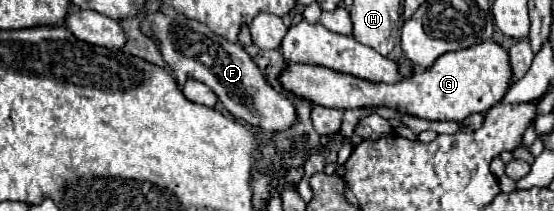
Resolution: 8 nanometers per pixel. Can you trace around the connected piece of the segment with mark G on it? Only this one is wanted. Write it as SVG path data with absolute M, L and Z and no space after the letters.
M485 41L463 51L451 51L439 57L423 73L411 73L395 85L363 81L355 75L339 73L319 65L289 63L281 73L281 83L287 91L305 97L317 105L333 109L359 109L359 107L389 107L399 113L409 113L427 121L463 121L473 113L485 113L503 99L511 81L511 65L507 51L495 43Z

